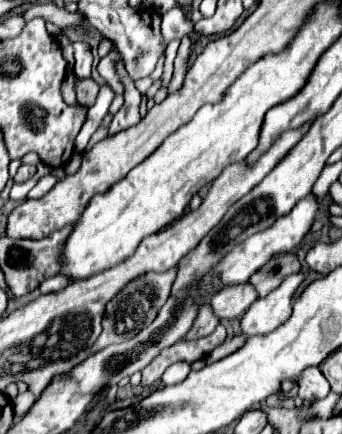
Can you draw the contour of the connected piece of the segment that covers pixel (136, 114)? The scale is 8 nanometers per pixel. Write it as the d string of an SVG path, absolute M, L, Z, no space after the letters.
M118 57L116 61L116 73L120 77L120 81L124 83L124 105L120 107L120 111L114 115L112 123L110 123L110 135L136 125L136 121L140 121L140 91L136 89L132 77L128 77L126 67L122 63L122 57Z

